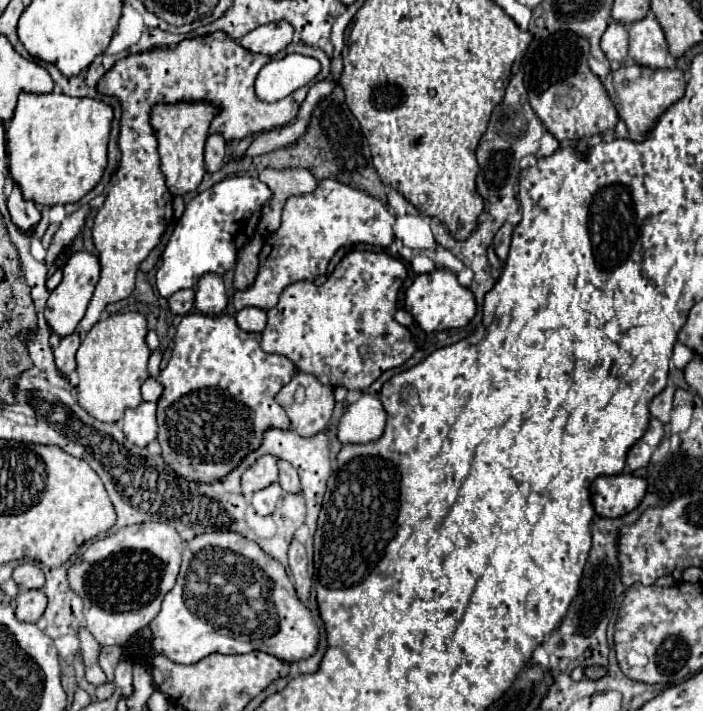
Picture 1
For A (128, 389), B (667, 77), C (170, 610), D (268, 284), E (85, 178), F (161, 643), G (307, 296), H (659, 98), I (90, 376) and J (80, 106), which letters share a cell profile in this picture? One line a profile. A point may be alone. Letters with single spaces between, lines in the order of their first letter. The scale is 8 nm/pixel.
A I
B H
C F
D
E J
G

